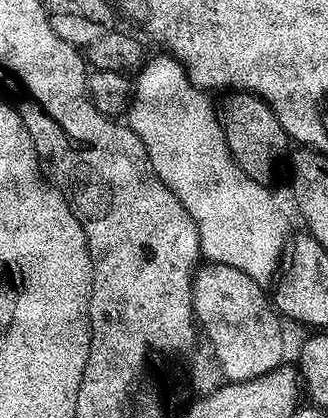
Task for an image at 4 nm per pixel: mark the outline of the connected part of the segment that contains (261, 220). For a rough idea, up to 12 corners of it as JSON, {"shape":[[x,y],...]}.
{"shape":[[176,57],[135,74],[126,124],[195,219],[201,254],[259,285],[288,221]]}

